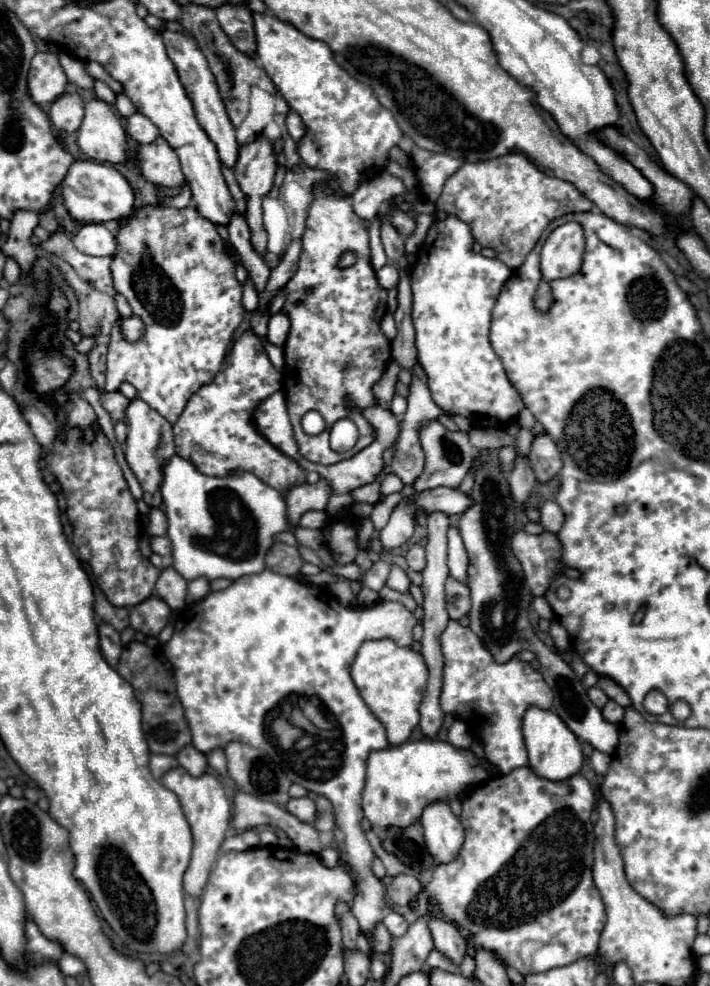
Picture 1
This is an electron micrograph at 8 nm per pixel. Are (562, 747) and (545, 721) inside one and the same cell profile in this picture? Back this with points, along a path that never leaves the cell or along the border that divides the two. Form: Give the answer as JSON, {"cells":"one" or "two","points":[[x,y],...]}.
{"cells":"one","points":[[559,729]]}

